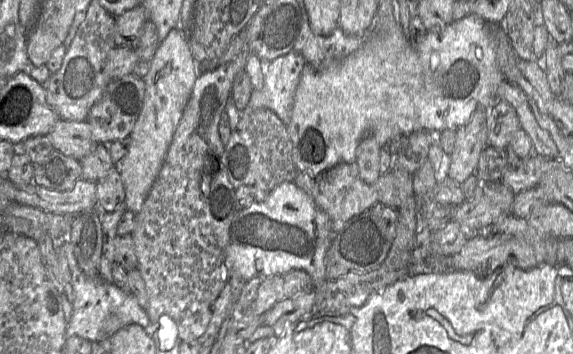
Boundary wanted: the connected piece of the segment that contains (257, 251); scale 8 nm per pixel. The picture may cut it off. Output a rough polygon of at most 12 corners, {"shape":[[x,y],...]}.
{"shape":[[294,182],[239,207],[224,252],[243,286],[302,270],[326,281],[330,235]]}

